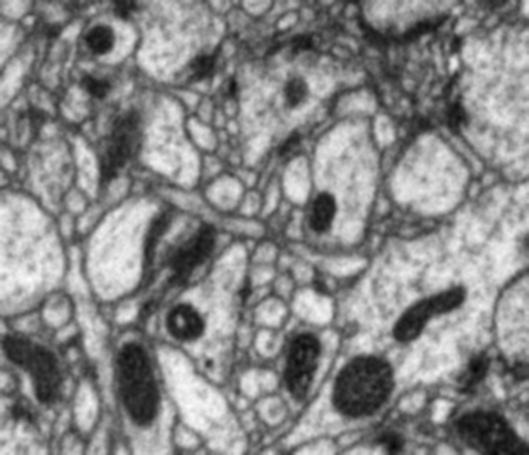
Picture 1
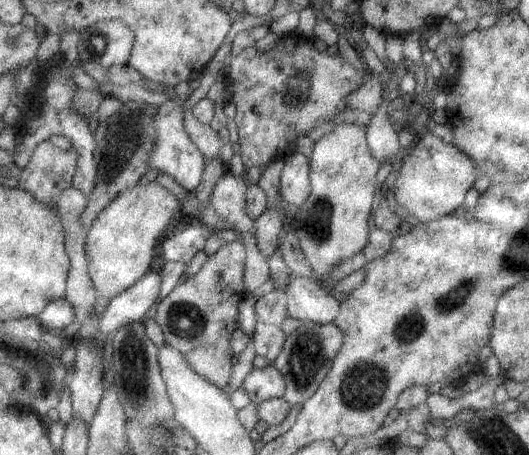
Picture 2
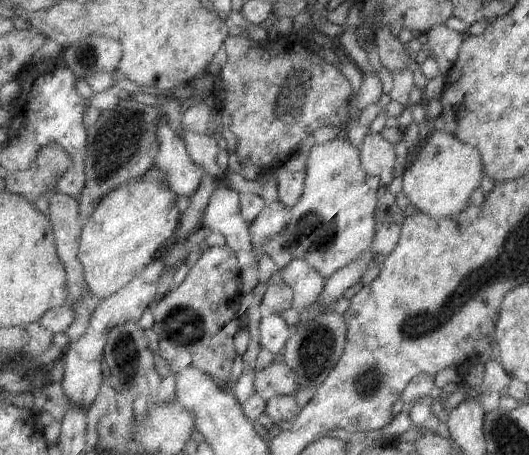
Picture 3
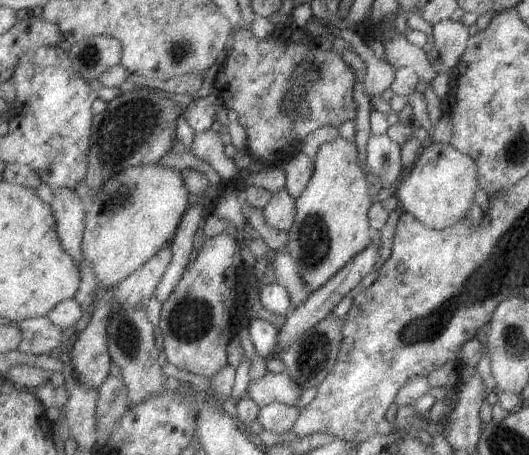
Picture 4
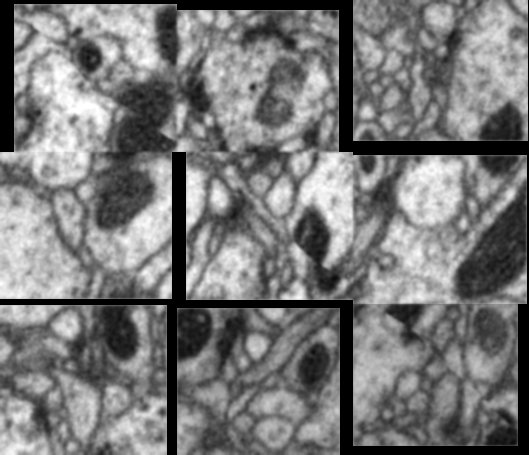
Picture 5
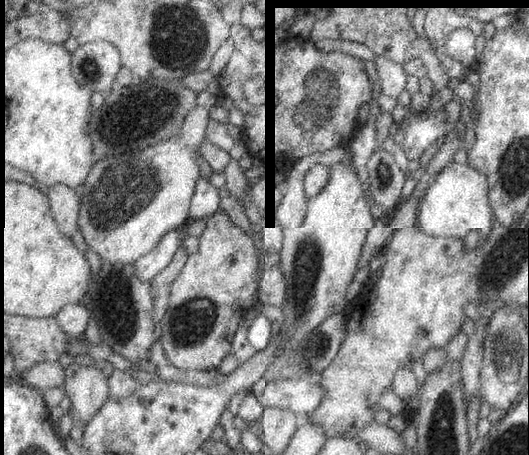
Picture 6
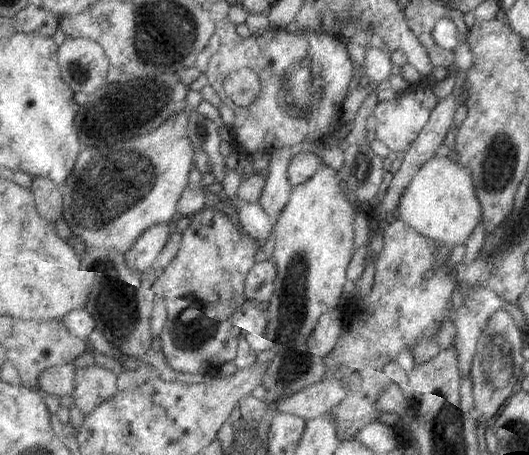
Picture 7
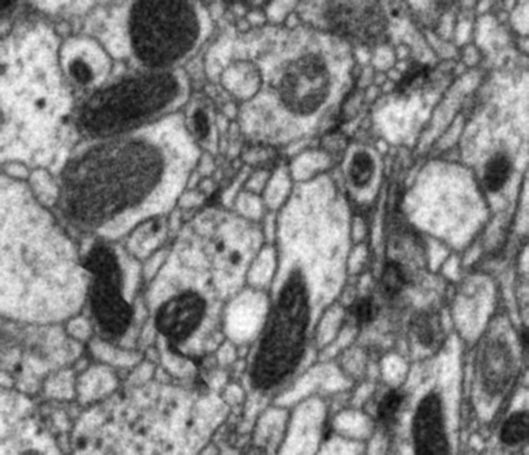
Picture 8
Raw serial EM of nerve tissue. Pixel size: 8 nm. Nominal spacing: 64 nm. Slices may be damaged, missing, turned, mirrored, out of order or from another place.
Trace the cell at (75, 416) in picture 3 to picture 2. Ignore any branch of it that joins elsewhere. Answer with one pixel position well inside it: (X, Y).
(76, 445)

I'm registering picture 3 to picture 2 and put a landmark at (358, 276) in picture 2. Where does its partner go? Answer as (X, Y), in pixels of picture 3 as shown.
(364, 270)

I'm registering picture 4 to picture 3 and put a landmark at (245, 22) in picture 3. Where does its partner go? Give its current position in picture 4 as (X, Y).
(251, 16)

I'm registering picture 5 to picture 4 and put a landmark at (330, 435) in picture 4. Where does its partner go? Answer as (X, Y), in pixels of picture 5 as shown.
(326, 447)

